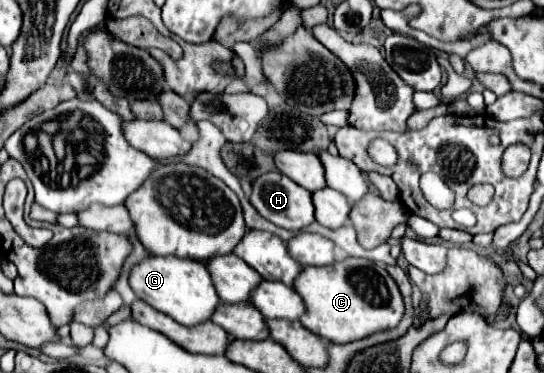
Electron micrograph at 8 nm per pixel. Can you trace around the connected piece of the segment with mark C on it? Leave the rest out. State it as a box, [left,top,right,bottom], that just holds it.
[294,258,404,344]

